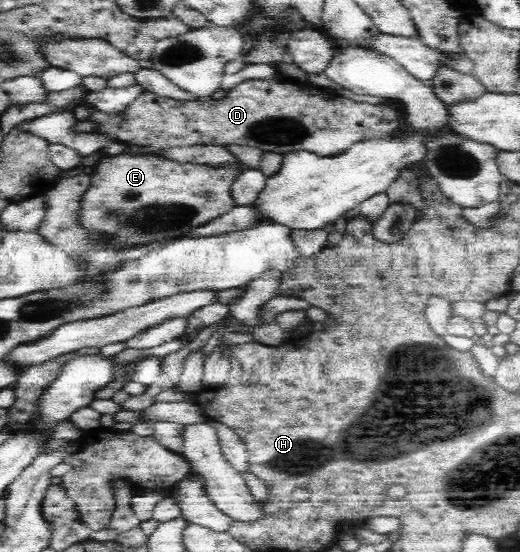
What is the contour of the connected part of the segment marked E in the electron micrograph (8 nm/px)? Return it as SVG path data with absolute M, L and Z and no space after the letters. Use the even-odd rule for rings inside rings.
M123 153L107 156L97 165L92 174L92 185L81 196L77 212L73 212L73 221L83 229L85 237L91 237L101 250L123 252L129 248L143 247L148 244L165 245L177 238L191 237L193 230L221 215L227 214L233 207L229 192L235 182L247 169L246 162L235 160L231 164L197 164L196 162L177 162L161 154Z

